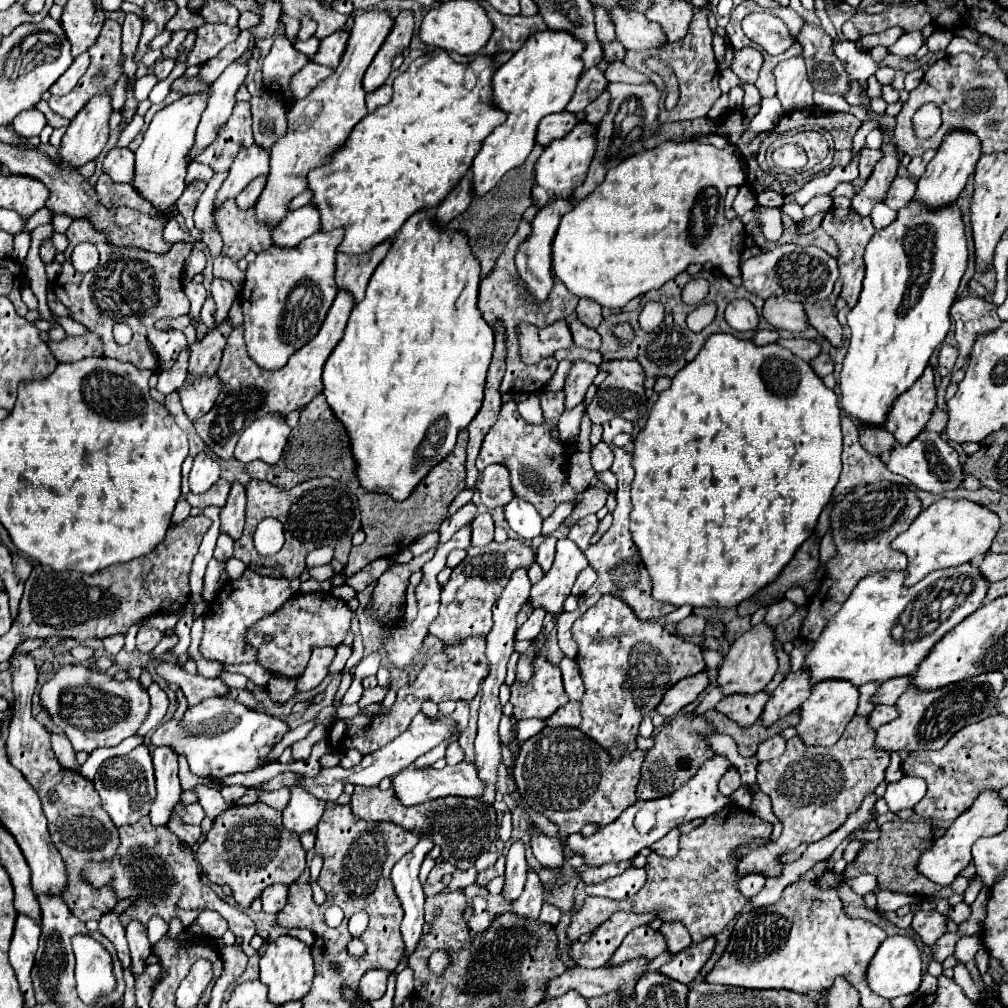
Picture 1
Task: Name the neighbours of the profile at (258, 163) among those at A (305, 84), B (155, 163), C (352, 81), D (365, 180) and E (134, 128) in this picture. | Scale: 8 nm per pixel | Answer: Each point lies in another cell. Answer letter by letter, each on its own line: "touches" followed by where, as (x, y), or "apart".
A: apart
B: apart
C: touches (269, 163)
D: apart
E: apart

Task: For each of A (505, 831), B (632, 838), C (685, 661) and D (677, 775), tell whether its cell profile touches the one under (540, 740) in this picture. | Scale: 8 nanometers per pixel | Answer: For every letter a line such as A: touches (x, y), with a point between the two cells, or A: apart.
A: apart
B: touches (620, 814)
C: touches (592, 740)
D: touches (639, 776)

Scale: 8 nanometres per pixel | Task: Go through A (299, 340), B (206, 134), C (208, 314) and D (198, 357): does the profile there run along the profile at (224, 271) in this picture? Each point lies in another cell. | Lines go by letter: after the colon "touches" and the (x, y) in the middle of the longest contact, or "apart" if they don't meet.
A: touches (244, 281)
B: apart
C: apart
D: apart

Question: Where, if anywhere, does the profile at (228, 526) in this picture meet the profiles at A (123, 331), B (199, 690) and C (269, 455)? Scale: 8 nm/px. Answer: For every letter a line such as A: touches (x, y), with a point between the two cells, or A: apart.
A: apart
B: apart
C: apart

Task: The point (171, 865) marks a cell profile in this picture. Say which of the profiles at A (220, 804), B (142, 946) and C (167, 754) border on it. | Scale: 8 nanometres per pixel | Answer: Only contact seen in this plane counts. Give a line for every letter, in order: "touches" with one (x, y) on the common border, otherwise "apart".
A: apart
B: touches (136, 919)
C: touches (154, 825)

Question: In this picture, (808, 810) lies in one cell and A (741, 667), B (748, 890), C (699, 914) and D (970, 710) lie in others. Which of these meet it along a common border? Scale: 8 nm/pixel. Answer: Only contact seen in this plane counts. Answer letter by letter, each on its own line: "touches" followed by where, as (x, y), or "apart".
A: apart
B: touches (755, 874)
C: touches (736, 866)
D: touches (878, 746)

